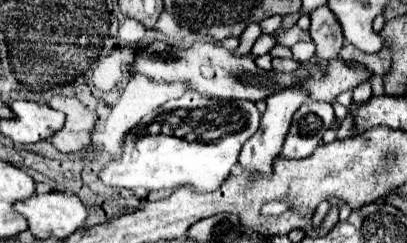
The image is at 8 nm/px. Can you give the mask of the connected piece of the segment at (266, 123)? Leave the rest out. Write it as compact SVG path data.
M286 89L286 91L280 91L278 95L272 95L272 97L266 99L266 111L262 115L260 129L250 137L250 141L244 145L244 149L240 153L240 167L244 171L256 173L256 175L272 173L274 159L276 159L276 155L280 155L284 137L286 137L286 133L290 129L290 123L292 123L292 115L302 105L302 101L308 101L308 99L310 97L304 91L298 91L298 89Z

